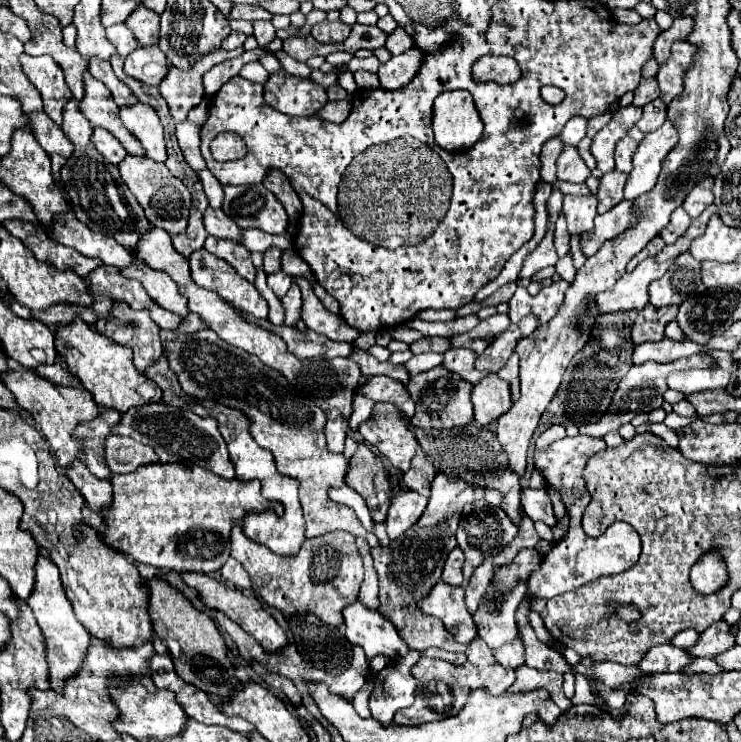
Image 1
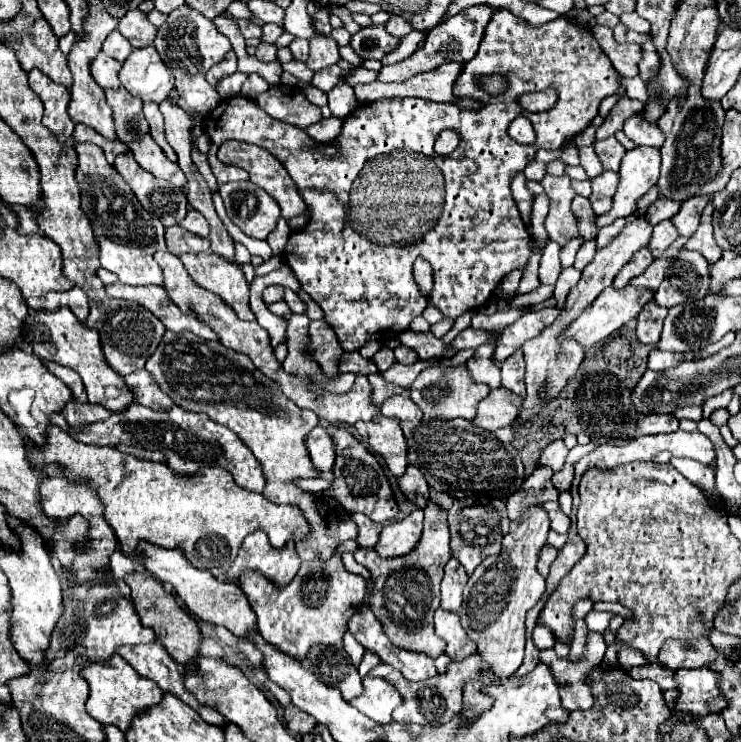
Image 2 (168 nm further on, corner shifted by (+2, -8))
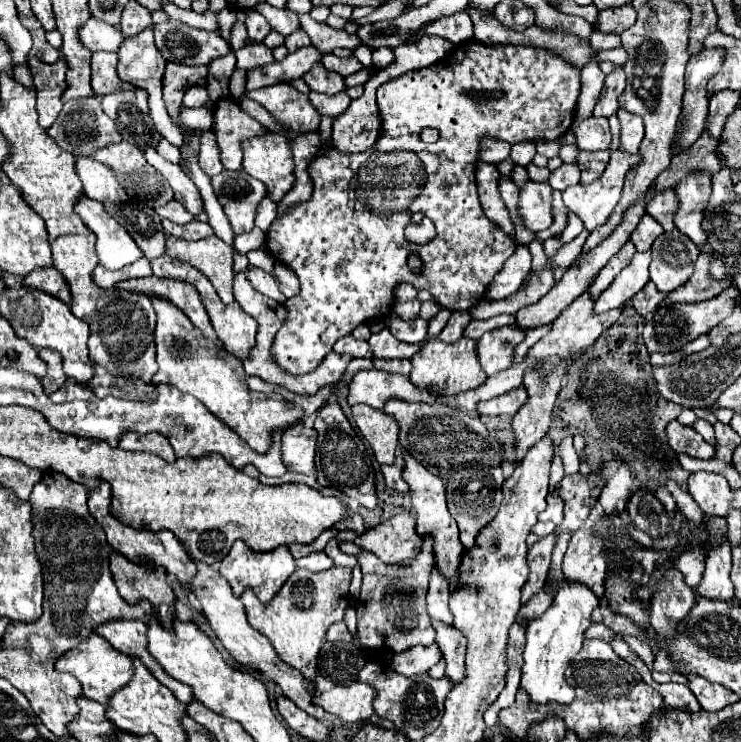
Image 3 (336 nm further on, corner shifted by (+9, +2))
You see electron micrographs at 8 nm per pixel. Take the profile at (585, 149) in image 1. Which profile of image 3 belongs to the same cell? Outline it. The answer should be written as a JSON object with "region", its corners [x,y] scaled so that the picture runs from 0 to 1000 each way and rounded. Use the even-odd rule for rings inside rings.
{"region":[[[748,189],[748,191],[723,191],[723,202],[726,202],[726,208],[734,208],[737,213],[748,213],[748,210],[753,210],[753,205],[756,205],[756,189]]]}

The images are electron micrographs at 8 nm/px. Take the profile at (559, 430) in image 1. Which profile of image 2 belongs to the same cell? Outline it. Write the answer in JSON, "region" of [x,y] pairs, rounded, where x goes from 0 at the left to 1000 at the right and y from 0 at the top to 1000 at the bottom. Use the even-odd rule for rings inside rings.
{"region":[[[752,593],[752,596],[744,596],[741,604],[733,606],[730,612],[730,628],[744,628],[749,636],[757,633],[762,617],[765,617],[765,601],[760,598],[760,593]]]}

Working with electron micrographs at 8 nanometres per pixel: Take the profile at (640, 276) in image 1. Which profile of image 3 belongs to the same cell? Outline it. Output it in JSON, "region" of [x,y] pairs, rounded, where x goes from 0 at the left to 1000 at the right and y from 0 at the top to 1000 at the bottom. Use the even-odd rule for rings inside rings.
{"region":[[[791,391],[785,399],[780,399],[764,418],[756,420],[756,426],[745,434],[745,445],[729,456],[715,472],[713,472],[713,482],[721,482],[721,485],[731,485],[731,482],[742,482],[742,480],[769,480],[775,474],[783,474],[788,469],[794,469],[815,445],[821,445],[839,423],[839,418],[848,412],[839,410],[837,415],[829,415],[829,418],[821,418],[818,423],[802,423],[802,402],[796,399],[796,394]]]}

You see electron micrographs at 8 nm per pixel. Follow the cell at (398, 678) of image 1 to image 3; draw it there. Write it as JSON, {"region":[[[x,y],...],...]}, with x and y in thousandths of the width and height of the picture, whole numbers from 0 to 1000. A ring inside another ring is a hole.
{"region":[[[478,919],[472,925],[451,923],[443,933],[429,935],[424,949],[475,976],[478,970],[499,968],[505,962],[505,938],[507,930],[499,922]]]}

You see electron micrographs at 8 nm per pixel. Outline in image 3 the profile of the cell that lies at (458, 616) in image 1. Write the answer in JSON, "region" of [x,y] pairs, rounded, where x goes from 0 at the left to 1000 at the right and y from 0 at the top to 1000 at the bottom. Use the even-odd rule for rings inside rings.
{"region":[[[583,836],[583,844],[588,849],[588,868],[594,871],[602,887],[602,911],[613,919],[623,916],[626,884],[629,884],[629,857],[623,857],[623,852],[618,852],[613,844],[596,841],[591,836]]]}

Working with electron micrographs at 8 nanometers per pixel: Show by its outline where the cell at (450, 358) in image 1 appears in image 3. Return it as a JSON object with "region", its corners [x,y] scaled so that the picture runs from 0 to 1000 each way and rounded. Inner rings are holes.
{"region":[[[677,439],[677,442],[656,447],[642,464],[642,477],[645,477],[650,499],[659,507],[675,499],[683,499],[691,488],[694,466],[704,458],[707,458],[704,447],[694,447],[694,442],[688,439]]]}

